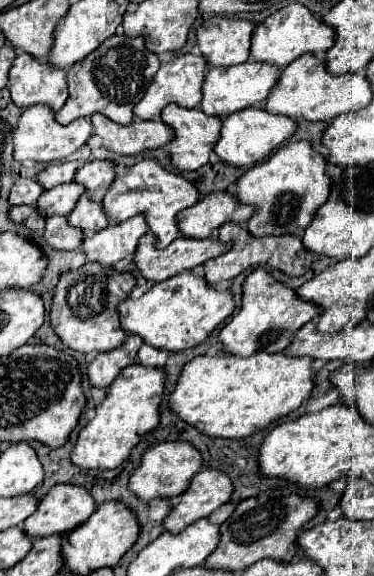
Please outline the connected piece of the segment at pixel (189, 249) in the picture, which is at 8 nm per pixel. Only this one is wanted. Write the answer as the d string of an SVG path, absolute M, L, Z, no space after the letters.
M148 232L138 240L138 246L134 252L134 266L140 272L140 276L146 278L148 282L164 282L184 270L192 270L196 266L202 266L206 260L220 256L224 250L226 250L226 246L222 246L216 238L192 240L192 238L182 238L182 236L178 236L168 248L154 250L154 238L150 238L150 232Z

